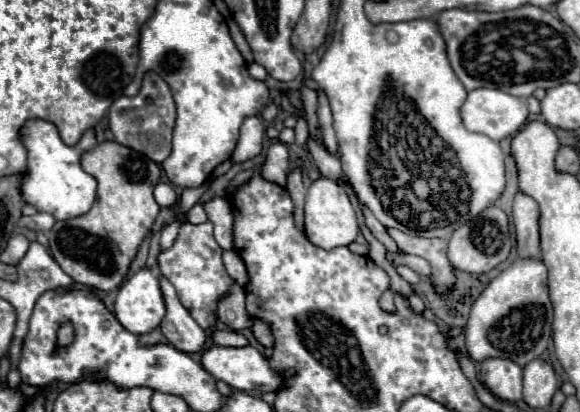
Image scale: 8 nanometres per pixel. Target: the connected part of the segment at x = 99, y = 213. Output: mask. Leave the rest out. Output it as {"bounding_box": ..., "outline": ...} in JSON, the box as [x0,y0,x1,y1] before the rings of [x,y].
{"bounding_box":[47,142,161,290],"outline":[[[101,142],[81,156],[81,166],[97,182],[97,202],[85,216],[55,222],[47,232],[51,256],[77,284],[93,290],[115,290],[125,280],[143,238],[161,210],[153,198],[153,188],[161,178],[161,168],[147,156],[121,146]]]}

